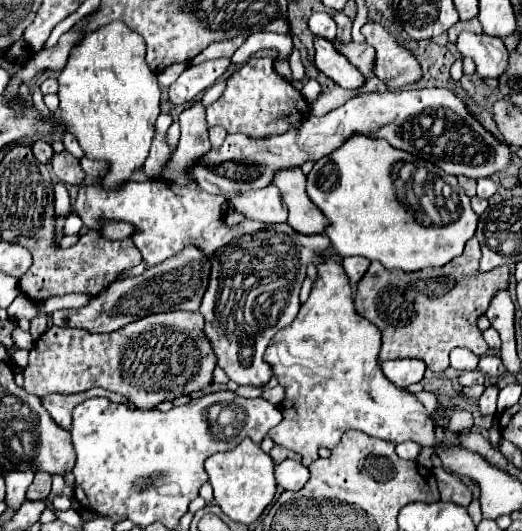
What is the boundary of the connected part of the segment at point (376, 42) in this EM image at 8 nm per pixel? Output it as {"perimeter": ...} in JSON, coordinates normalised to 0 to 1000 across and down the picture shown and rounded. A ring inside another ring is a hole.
{"perimeter":[[[705,41],[693,49],[693,64],[709,87],[720,94],[716,143],[728,147],[743,169],[762,169],[770,162],[797,158],[808,147],[808,128],[801,113],[759,79],[728,45]]]}

